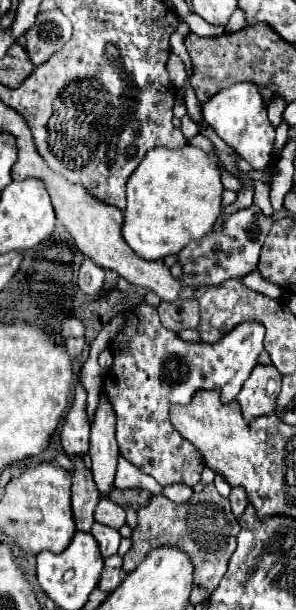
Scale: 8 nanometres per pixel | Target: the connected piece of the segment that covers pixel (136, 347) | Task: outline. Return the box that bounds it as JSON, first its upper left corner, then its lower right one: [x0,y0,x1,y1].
[104,304,266,486]

